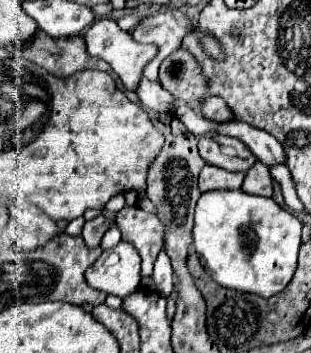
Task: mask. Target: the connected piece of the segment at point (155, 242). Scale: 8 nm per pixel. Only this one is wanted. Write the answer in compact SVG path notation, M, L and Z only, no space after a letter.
M123 208L117 212L115 218L119 230L121 230L121 238L129 244L135 246L135 250L139 252L143 264L141 264L141 276L151 276L153 272L153 264L157 254L163 248L163 224L155 214L143 212L141 208Z

